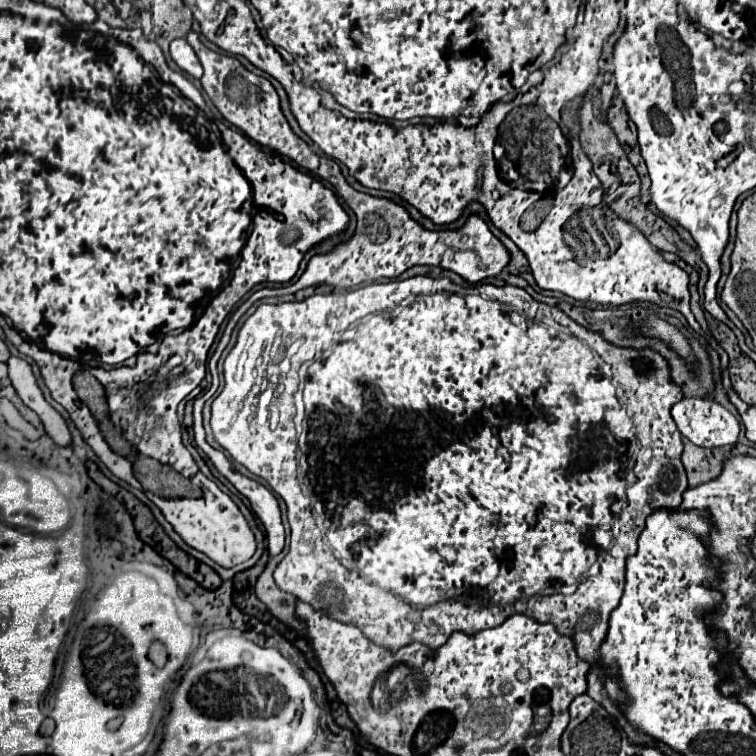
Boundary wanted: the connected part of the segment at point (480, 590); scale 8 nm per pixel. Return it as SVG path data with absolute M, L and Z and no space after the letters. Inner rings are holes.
M412 277L406 281L388 281L388 283L374 281L350 290L334 289L326 295L312 295L304 301L260 305L256 313L246 319L244 327L238 333L236 347L230 351L230 355L224 361L226 385L224 391L212 403L210 425L216 443L218 441L236 459L230 461L234 469L236 467L236 471L239 472L238 468L241 466L243 469L246 468L246 473L241 474L249 478L253 476L266 479L272 491L278 493L288 505L288 521L292 529L290 551L274 571L276 585L282 591L296 595L298 599L306 601L316 611L322 611L332 619L360 627L360 631L366 637L370 637L370 641L378 645L386 645L392 651L412 641L424 643L430 649L438 649L440 645L446 643L446 639L454 631L464 631L474 635L482 629L500 625L504 619L508 619L514 613L524 613L528 617L534 617L540 623L552 623L558 633L572 637L576 641L578 655L584 661L588 661L592 667L596 667L590 669L586 693L594 701L598 701L610 715L618 719L618 723L622 725L626 735L634 739L634 743L656 745L660 741L654 741L654 737L648 737L646 733L638 733L634 725L626 719L626 715L620 711L620 707L608 697L600 679L612 677L615 680L618 675L617 667L612 665L606 671L602 671L602 667L596 665L596 661L600 651L598 645L602 645L606 639L610 613L618 607L620 597L624 593L626 559L636 553L636 541L646 525L646 517L658 509L676 509L682 503L682 493L688 487L686 471L680 461L682 435L678 433L678 427L670 417L670 407L682 399L682 391L670 381L668 375L670 369L666 361L660 355L652 353L650 349L636 351L636 349L614 347L608 341L604 341L600 333L592 333L580 327L558 307L538 303L524 289L518 287L476 285L470 289L462 289L454 285L450 279L432 279L432 277ZM264 363L267 363L268 376L276 376L276 373L279 373L280 378L278 382L269 381L270 383L262 391L260 381L264 381ZM307 371L310 373L310 379L304 389L304 401L295 401L293 394L298 389L301 375L307 375ZM305 420L308 423L306 454L298 448L298 437L304 431ZM305 456L308 471L304 473L302 481L296 481L296 471L301 469L299 460ZM310 483L314 483L314 491L304 489L303 485L310 485Z

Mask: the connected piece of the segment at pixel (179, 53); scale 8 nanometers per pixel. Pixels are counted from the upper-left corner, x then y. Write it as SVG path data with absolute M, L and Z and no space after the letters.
M174 39L174 41L170 43L170 55L172 55L174 63L176 63L184 73L188 73L190 77L196 77L196 79L202 77L202 65L200 65L194 49L188 45L186 39Z

